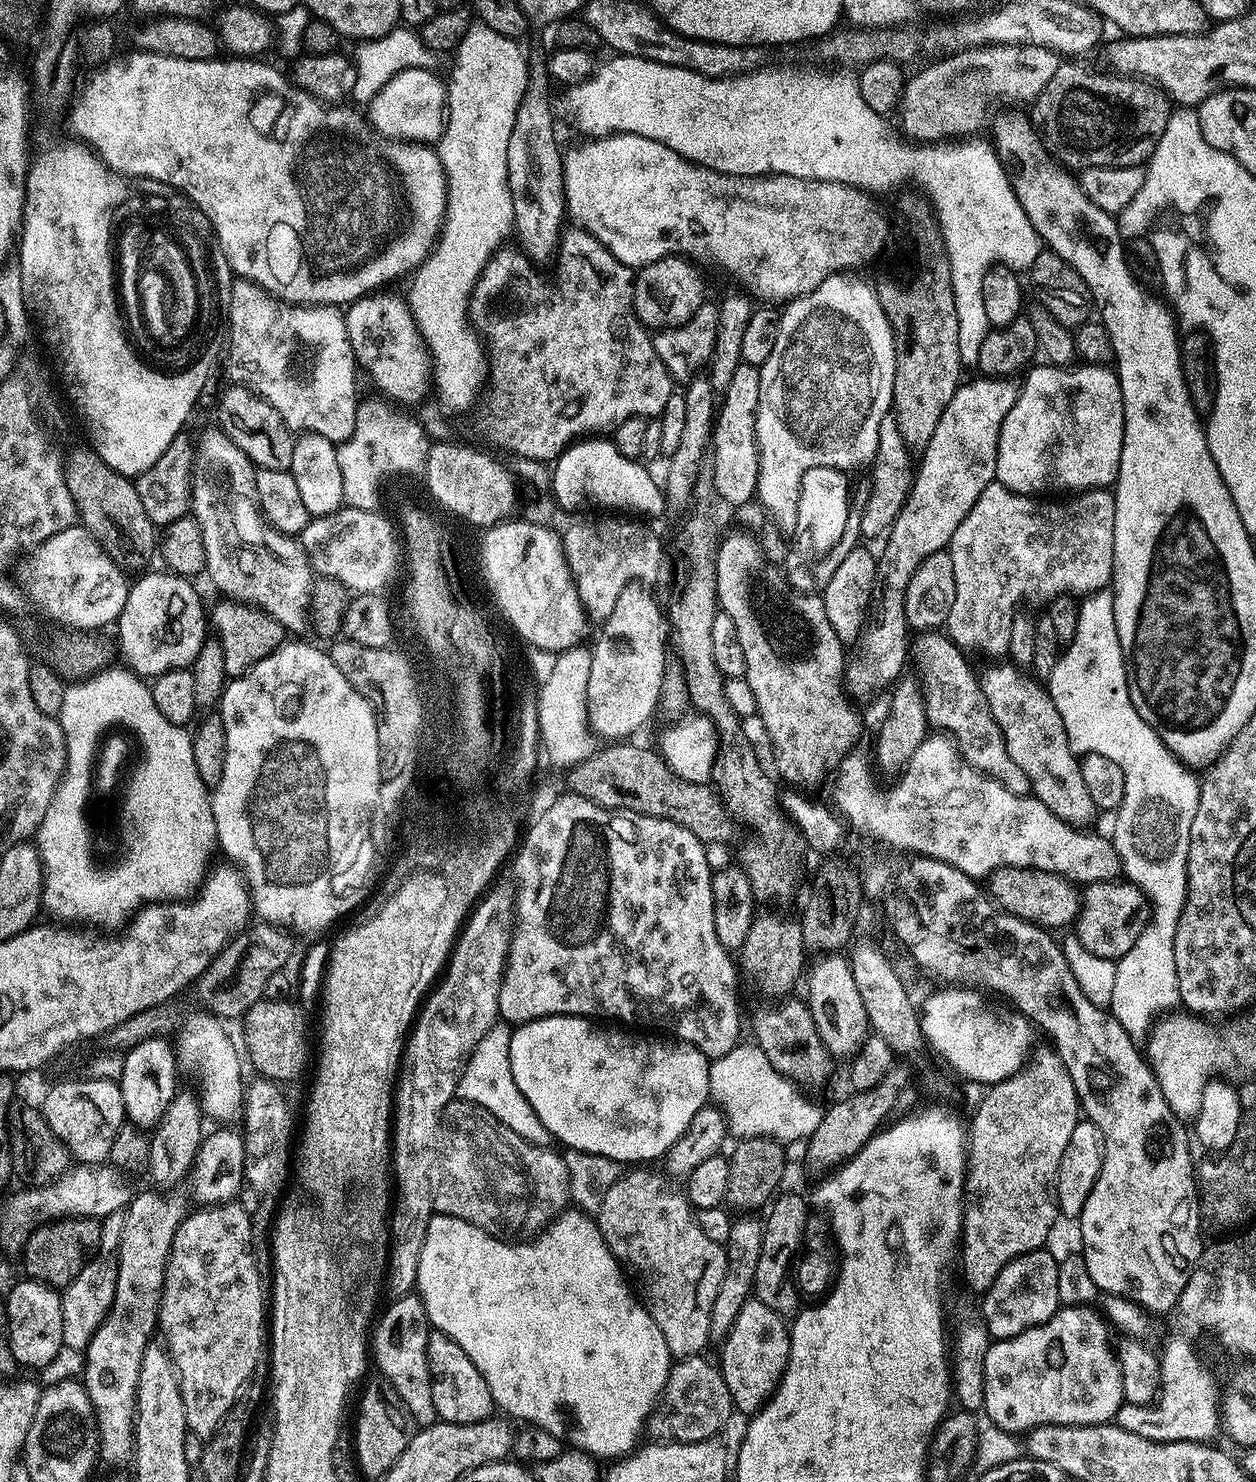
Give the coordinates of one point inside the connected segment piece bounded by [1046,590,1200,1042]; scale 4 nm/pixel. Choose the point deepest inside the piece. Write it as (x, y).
(1089, 684)

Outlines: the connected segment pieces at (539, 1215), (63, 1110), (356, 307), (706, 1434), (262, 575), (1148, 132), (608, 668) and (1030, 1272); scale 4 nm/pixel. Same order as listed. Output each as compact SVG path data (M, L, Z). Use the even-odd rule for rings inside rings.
M454 1098L440 1115L440 1134L442 1175L432 1198L439 1215L462 1218L509 1242L527 1242L569 1207L570 1178L563 1155L518 1138L490 1110Z
M64 1080L44 1096L42 1111L50 1130L68 1148L69 1157L82 1164L102 1164L108 1160L110 1146L118 1130L126 1123L122 1090L115 1080Z
M369 294L352 301L344 312L346 330L350 338L350 346L356 355L356 363L366 375L372 379L372 384L377 388L381 397L389 401L397 400L400 404L420 404L428 396L428 387L434 384L434 367L432 355L428 352L428 346L414 318L408 308L407 299L400 296L380 296L381 294Z
M698 1355L690 1356L687 1360L676 1360L668 1371L664 1393L646 1425L647 1431L652 1431L653 1441L694 1443L719 1437L728 1419L734 1416L730 1390L726 1390L726 1382L719 1367L713 1361L711 1364L704 1359L703 1355Z
M212 426L198 440L190 512L202 526L202 536L206 541L206 576L212 579L220 594L260 608L289 633L300 634L296 632L310 628L314 569L299 539L286 536L266 523L256 493L256 469L251 458L242 454L242 450L238 450L234 441L219 427Z
M1064 62L1058 70L1054 70L1054 78L1046 82L1046 90L1038 94L1038 98L1031 105L1031 119L1034 121L1034 127L1040 133L1040 142L1043 144L1045 151L1060 167L1067 170L1083 170L1086 168L1125 168L1126 166L1141 167L1145 162L1151 160L1152 151L1158 146L1162 138L1162 130L1166 130L1166 122L1172 117L1174 108L1167 96L1159 88L1151 83L1145 82L1139 78L1131 76L1122 76L1119 74L1110 74L1104 81L1100 80L1094 73L1088 69L1080 69L1076 62Z
M639 583L628 584L614 610L599 625L596 645L590 651L590 682L586 682L587 726L604 742L624 742L656 712L664 688L666 616L656 600Z
M1045 1250L1027 1252L1014 1258L998 1278L994 1286L983 1293L984 1316L982 1322L988 1328L989 1337L996 1340L1008 1340L1026 1330L1045 1324L1061 1307L1058 1296L1059 1263Z

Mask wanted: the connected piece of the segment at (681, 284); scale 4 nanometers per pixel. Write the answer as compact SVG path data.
M680 254L664 256L653 264L645 264L635 273L634 308L636 316L649 330L676 328L687 322L706 303L704 276L691 259Z

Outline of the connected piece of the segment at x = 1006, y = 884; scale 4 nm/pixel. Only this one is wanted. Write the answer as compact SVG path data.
M1000 868L992 873L986 888L1003 911L1045 930L1064 928L1068 923L1069 927L1080 915L1081 889L1067 876L1059 876L1056 872L1037 868Z

